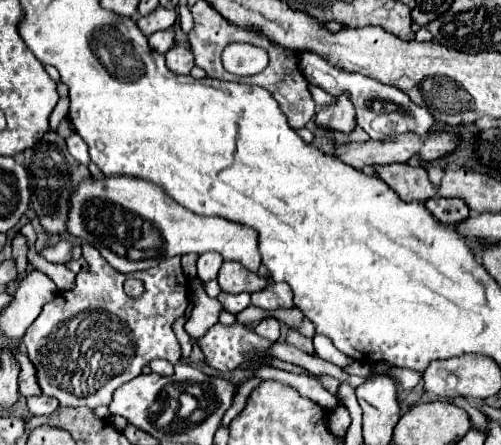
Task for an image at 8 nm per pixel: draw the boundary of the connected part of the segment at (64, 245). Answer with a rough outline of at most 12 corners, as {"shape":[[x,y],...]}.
{"shape":[[60,239],[40,251],[50,263],[72,261],[72,243]]}

